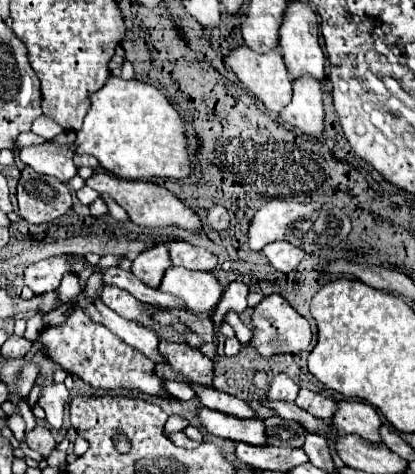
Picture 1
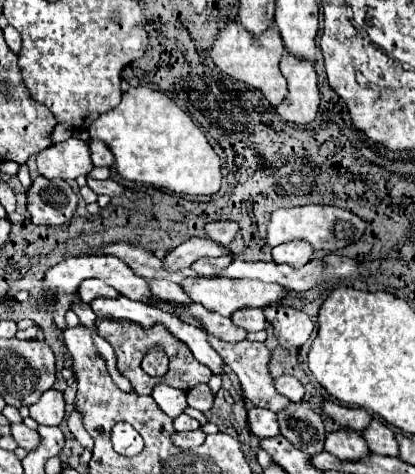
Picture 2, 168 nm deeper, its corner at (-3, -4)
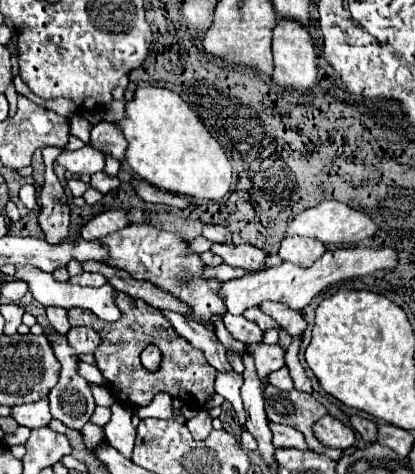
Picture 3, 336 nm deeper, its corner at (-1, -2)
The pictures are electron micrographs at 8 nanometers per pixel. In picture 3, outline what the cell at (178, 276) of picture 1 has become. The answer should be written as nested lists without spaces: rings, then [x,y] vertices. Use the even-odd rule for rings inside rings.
[[[340,247],[334,251],[326,251],[326,255],[320,261],[316,261],[312,267],[282,263],[276,267],[268,267],[266,271],[246,273],[240,279],[226,281],[222,285],[220,295],[224,297],[228,313],[232,315],[242,315],[246,309],[258,307],[262,301],[282,301],[290,305],[294,311],[302,311],[326,287],[332,287],[346,279],[370,275],[378,269],[394,269],[396,263],[398,263],[398,253],[392,247]]]

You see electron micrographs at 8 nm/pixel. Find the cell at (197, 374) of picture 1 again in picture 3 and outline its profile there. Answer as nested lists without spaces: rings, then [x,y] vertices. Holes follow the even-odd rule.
[[[116,291],[116,305],[120,305],[122,317],[114,323],[104,323],[92,311],[82,311],[80,307],[68,311],[68,319],[72,327],[92,327],[100,331],[100,351],[96,351],[96,367],[108,381],[108,389],[116,401],[126,407],[146,407],[154,399],[156,393],[164,391],[170,397],[182,399],[192,409],[202,409],[204,403],[214,395],[216,369],[204,359],[202,351],[196,351],[182,335],[172,331],[168,319],[160,315],[160,309],[144,303],[142,299],[132,299],[120,291]],[[156,345],[162,353],[162,363],[156,371],[144,369],[140,363],[140,351],[144,347]]]

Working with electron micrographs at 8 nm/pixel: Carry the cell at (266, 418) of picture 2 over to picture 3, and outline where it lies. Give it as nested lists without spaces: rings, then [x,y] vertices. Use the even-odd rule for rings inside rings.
[[[270,423],[270,431],[274,435],[274,447],[284,447],[284,449],[306,449],[308,451],[308,445],[306,445],[306,439],[304,435],[296,429],[296,427],[288,427],[288,425],[276,425],[276,423]]]

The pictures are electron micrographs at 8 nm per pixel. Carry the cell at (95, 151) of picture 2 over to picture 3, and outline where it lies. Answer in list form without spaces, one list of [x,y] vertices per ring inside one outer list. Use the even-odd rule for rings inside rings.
[[[100,121],[98,125],[92,127],[92,145],[104,153],[110,153],[112,157],[124,161],[124,151],[126,151],[126,139],[120,131],[118,123],[110,121]]]

